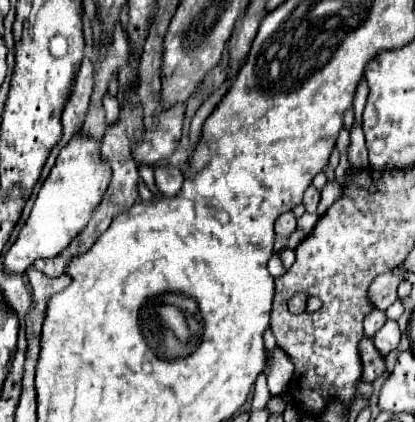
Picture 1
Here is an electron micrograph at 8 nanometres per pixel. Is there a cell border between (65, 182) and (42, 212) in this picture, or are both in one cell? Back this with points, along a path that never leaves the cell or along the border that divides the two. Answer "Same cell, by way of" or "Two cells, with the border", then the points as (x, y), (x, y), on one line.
Same cell, by way of (57, 197)

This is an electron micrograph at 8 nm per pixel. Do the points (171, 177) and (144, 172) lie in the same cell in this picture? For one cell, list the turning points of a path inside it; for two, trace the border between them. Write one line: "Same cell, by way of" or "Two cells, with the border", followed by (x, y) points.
Two cells, with the border (154, 168), (154, 180), (156, 180), (156, 186), (161, 190), (162, 194), (164, 194), (164, 197)

